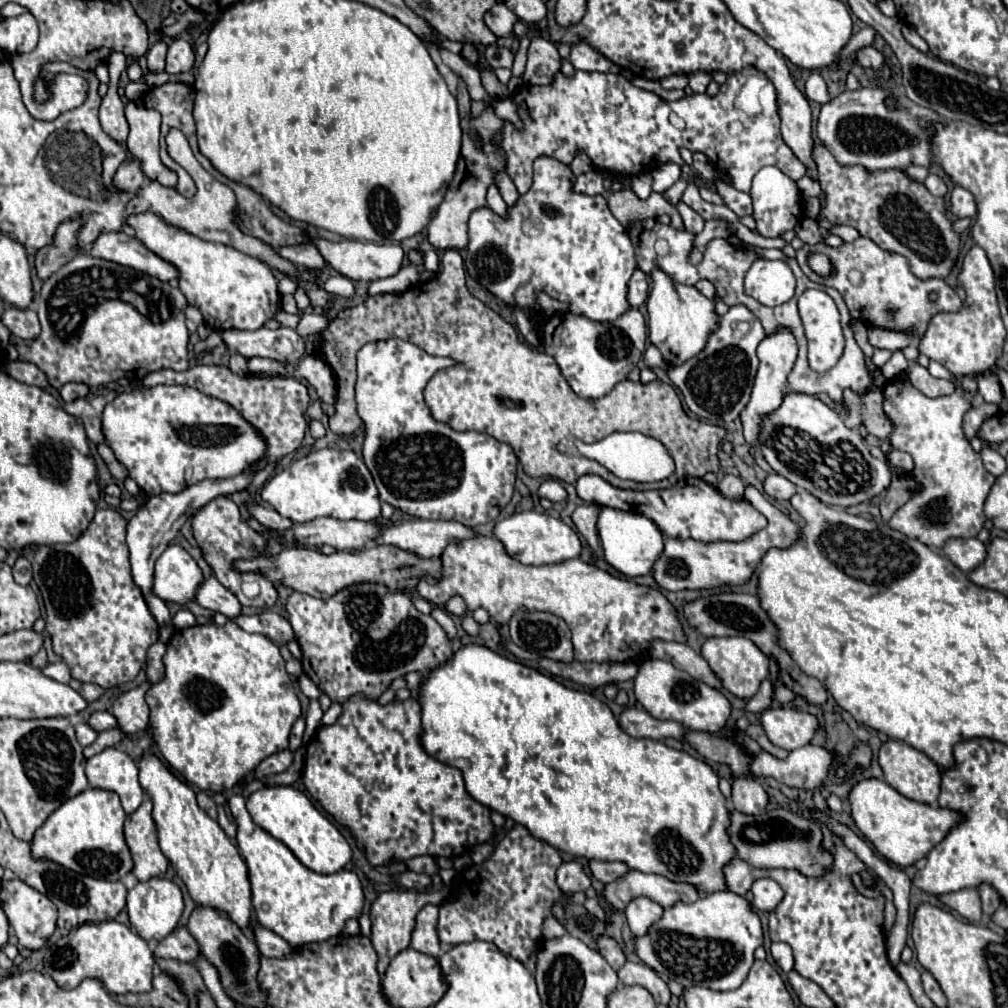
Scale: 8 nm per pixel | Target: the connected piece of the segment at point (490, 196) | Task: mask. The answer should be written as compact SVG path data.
M492 184L492 186L488 186L486 202L488 202L488 206L490 206L494 212L498 212L500 216L504 216L504 214L506 214L506 202L502 200L502 196L500 196L500 192L498 192L498 188L496 188L494 184Z

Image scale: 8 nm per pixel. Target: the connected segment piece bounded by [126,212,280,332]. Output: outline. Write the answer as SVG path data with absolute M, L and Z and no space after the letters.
M154 212L132 214L126 218L126 226L134 230L134 238L140 240L150 252L178 270L180 290L188 298L190 306L194 304L200 310L204 322L210 328L218 332L224 328L258 330L278 312L278 280L274 278L272 270L258 258L246 256L226 244L206 242L182 228L168 224Z

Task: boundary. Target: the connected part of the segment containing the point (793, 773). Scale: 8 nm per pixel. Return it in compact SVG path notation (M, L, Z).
M806 744L802 748L796 748L792 752L788 752L786 758L776 758L772 756L770 752L764 752L760 750L758 754L752 756L752 762L748 766L750 774L754 776L764 776L764 778L774 778L790 788L796 788L796 790L814 790L818 786L822 786L824 778L828 776L828 770L832 768L832 764L838 760L838 754L830 752L828 748L824 746L814 746L814 744Z

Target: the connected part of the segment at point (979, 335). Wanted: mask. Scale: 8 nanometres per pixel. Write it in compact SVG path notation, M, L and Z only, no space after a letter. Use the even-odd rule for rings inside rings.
M972 246L966 252L962 268L958 272L958 282L966 290L966 300L962 302L962 308L958 312L934 314L924 336L920 338L918 350L920 354L940 362L946 370L962 378L966 374L982 374L994 368L994 360L998 360L998 356L1002 354L1006 330L1004 330L998 302L996 302L994 272L982 248Z

